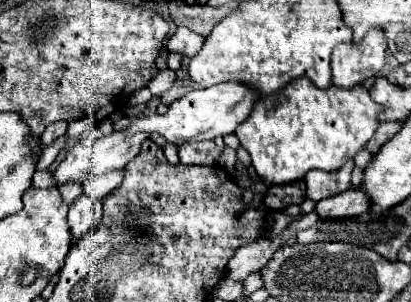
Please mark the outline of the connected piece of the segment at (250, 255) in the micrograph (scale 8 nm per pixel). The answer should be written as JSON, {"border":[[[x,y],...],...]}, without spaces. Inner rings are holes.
{"border":[[[273,237],[237,249],[237,253],[229,259],[229,279],[245,281],[251,271],[259,271],[261,267],[265,267],[265,263],[273,257],[275,249],[279,249],[281,245],[281,237]]]}

